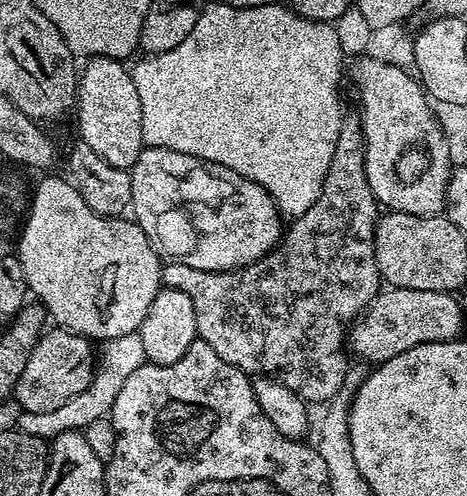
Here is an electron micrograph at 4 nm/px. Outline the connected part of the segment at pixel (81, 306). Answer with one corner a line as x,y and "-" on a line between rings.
66,178
63,179
43,179
39,184
34,184
33,194
29,199
29,210
25,216
25,222
17,235
17,254
21,261
21,269
25,269
25,281
28,292
38,302
42,303
43,310
47,312
52,320
56,319
58,326
65,331
72,331
74,335
85,335
92,341
104,341
117,337
125,337
127,334
138,332
139,326
145,321
145,313
149,313
149,305
153,305
153,297
163,287
163,269
161,256
155,249
153,240
145,237
145,233
140,229
139,224
127,217
108,217
98,215
85,205
81,193

